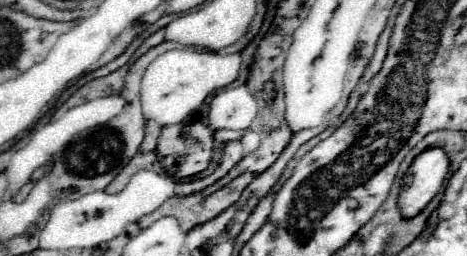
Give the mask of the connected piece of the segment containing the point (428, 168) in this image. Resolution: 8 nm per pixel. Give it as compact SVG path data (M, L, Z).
M429 147L415 157L403 177L399 209L403 217L415 217L443 187L449 173L449 155L441 147Z

